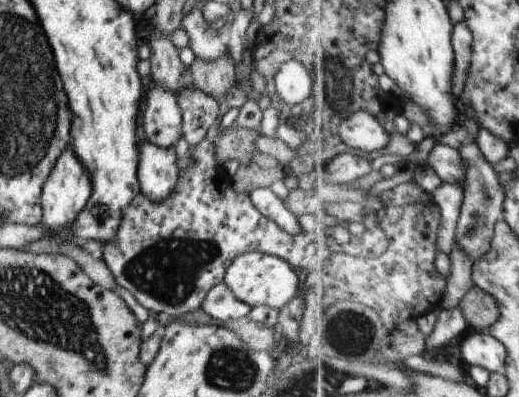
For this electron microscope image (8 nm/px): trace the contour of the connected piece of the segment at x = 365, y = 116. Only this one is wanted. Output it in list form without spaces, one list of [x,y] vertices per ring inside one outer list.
[[[367,109],[357,111],[351,119],[341,124],[340,133],[351,148],[366,152],[385,150],[393,139],[393,133],[379,123],[377,114]]]

